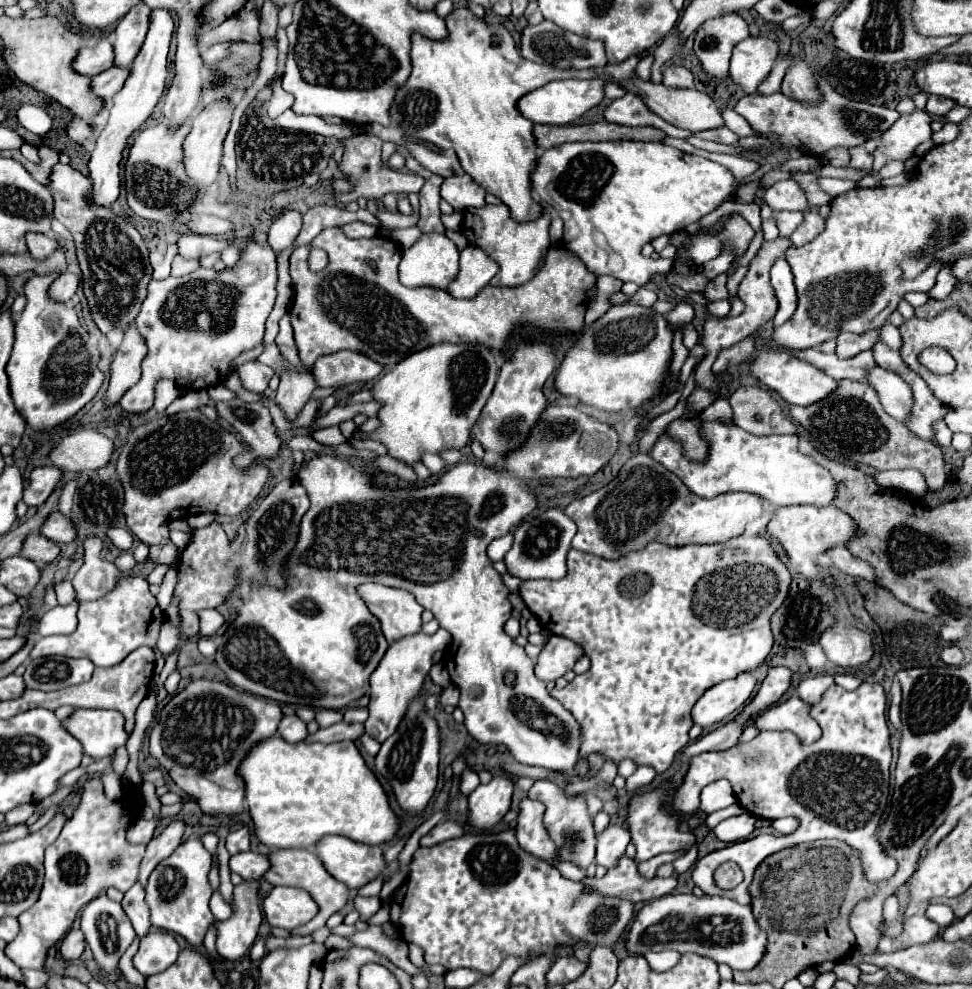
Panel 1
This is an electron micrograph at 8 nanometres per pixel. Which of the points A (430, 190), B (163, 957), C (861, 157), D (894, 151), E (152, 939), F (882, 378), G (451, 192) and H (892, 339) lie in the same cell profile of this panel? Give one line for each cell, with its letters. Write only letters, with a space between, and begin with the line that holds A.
A
B E
C
D
F
G
H

